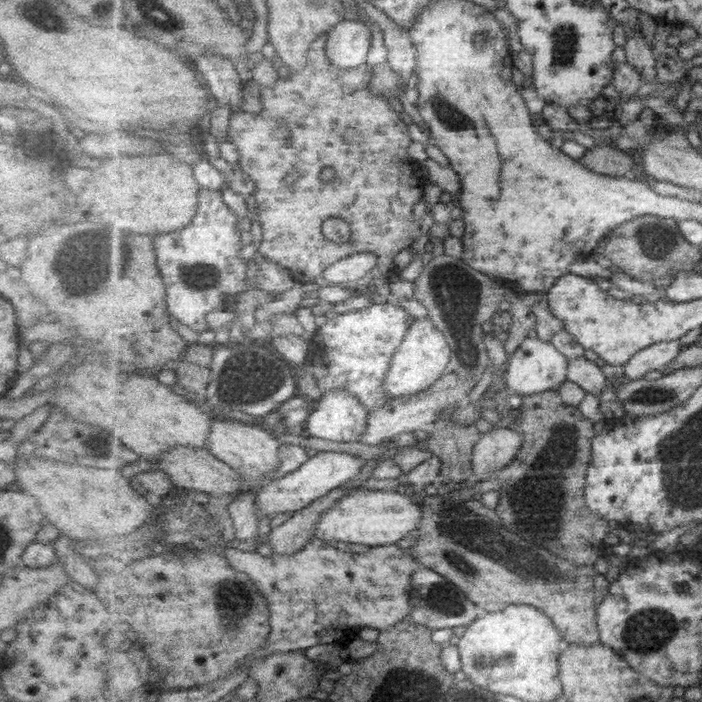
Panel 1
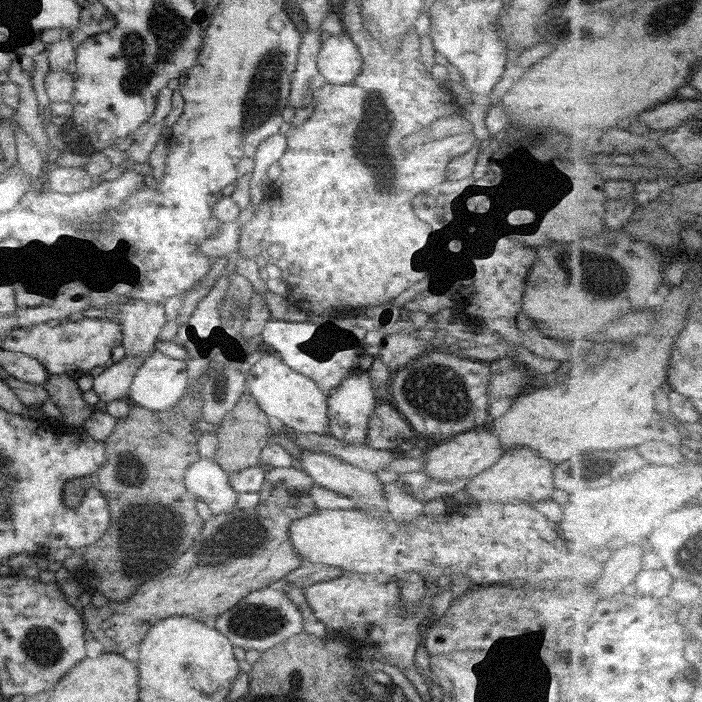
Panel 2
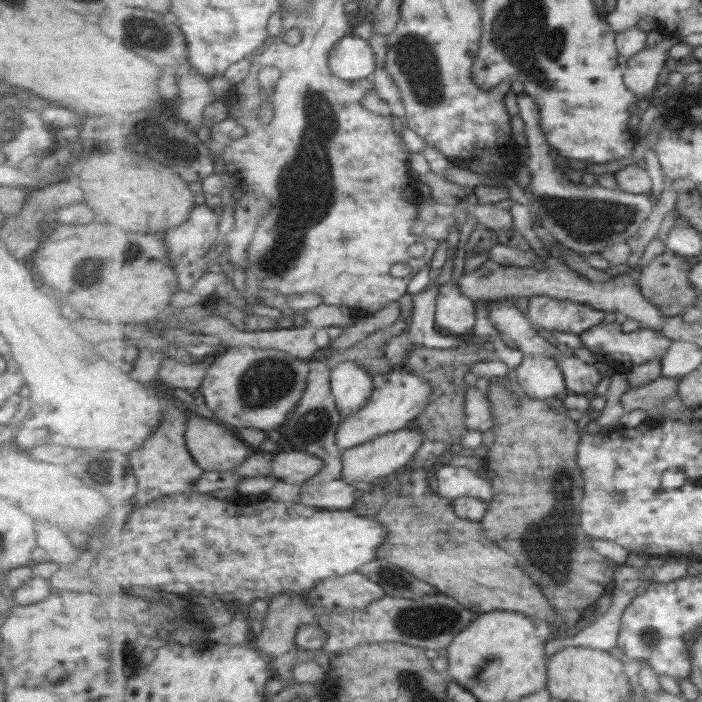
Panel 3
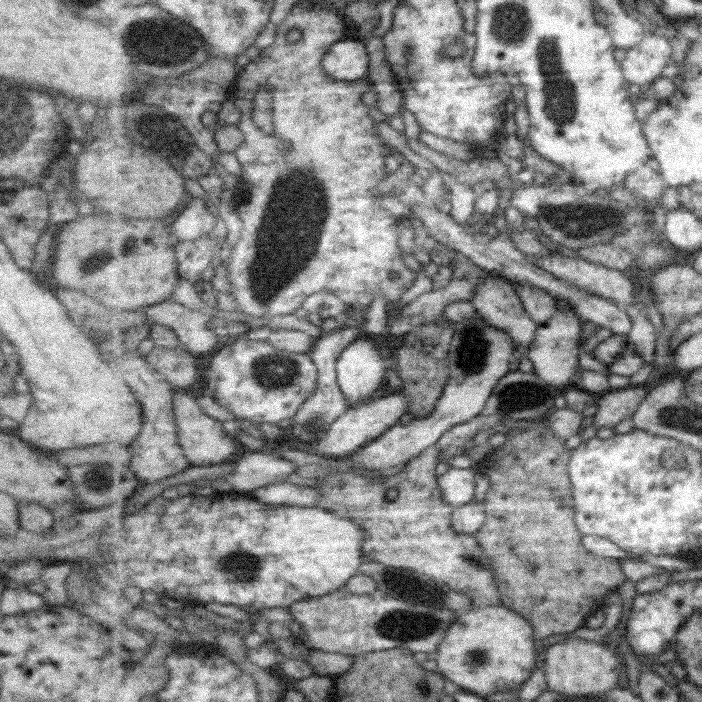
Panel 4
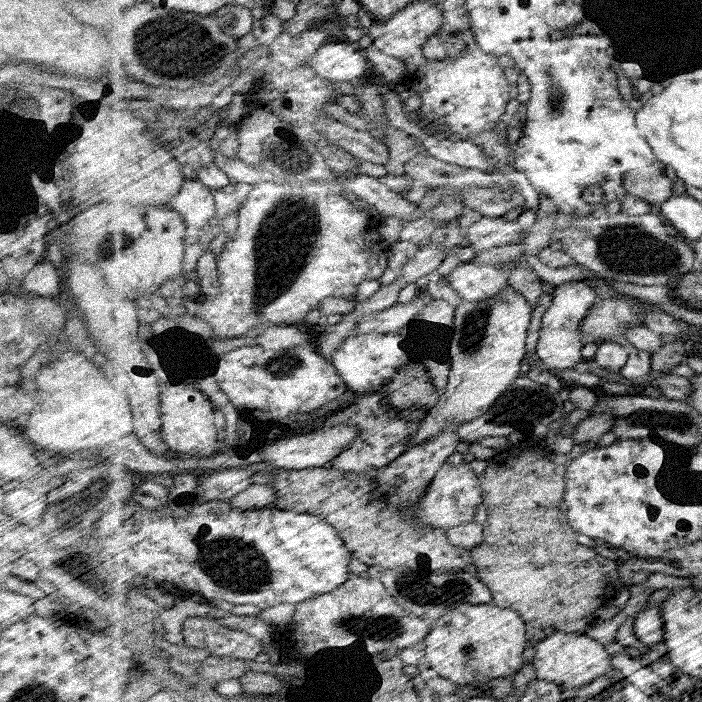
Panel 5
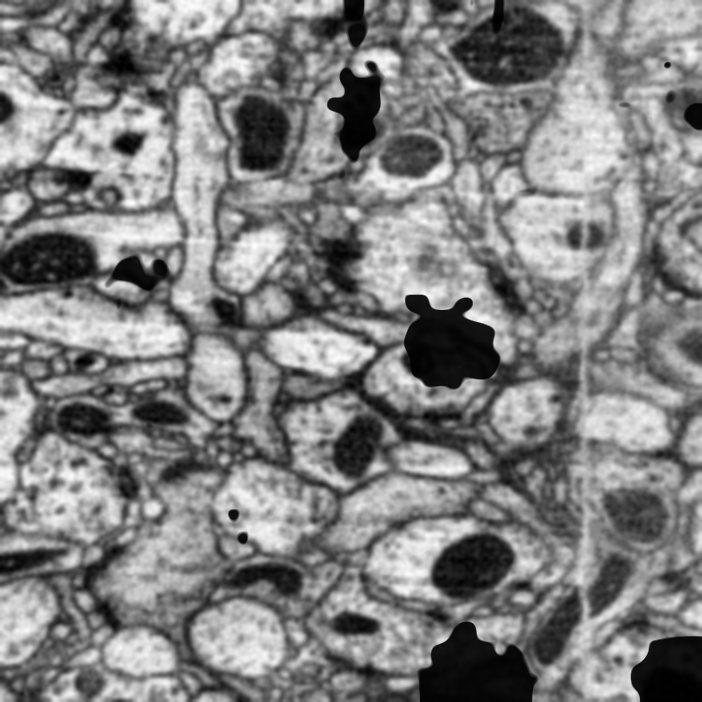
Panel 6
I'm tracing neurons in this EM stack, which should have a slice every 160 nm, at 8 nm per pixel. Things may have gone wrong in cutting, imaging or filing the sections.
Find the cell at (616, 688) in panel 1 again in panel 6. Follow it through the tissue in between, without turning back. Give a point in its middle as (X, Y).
(137, 653)

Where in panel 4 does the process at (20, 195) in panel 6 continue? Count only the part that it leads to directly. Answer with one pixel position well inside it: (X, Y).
(684, 229)

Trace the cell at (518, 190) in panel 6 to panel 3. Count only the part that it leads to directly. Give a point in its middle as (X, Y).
(188, 245)

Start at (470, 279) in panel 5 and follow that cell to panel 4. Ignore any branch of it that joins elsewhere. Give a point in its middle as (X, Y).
(496, 301)

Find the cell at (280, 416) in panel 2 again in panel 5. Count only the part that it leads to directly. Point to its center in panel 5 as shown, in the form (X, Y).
(318, 449)

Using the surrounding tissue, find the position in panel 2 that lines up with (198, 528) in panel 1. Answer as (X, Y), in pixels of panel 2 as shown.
(492, 547)

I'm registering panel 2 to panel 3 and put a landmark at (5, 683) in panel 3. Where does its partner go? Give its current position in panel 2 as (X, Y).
(688, 684)

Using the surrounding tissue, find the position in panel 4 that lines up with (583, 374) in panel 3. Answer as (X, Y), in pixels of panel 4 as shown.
(583, 374)

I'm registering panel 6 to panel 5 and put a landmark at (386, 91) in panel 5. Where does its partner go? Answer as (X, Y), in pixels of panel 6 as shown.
(315, 91)

